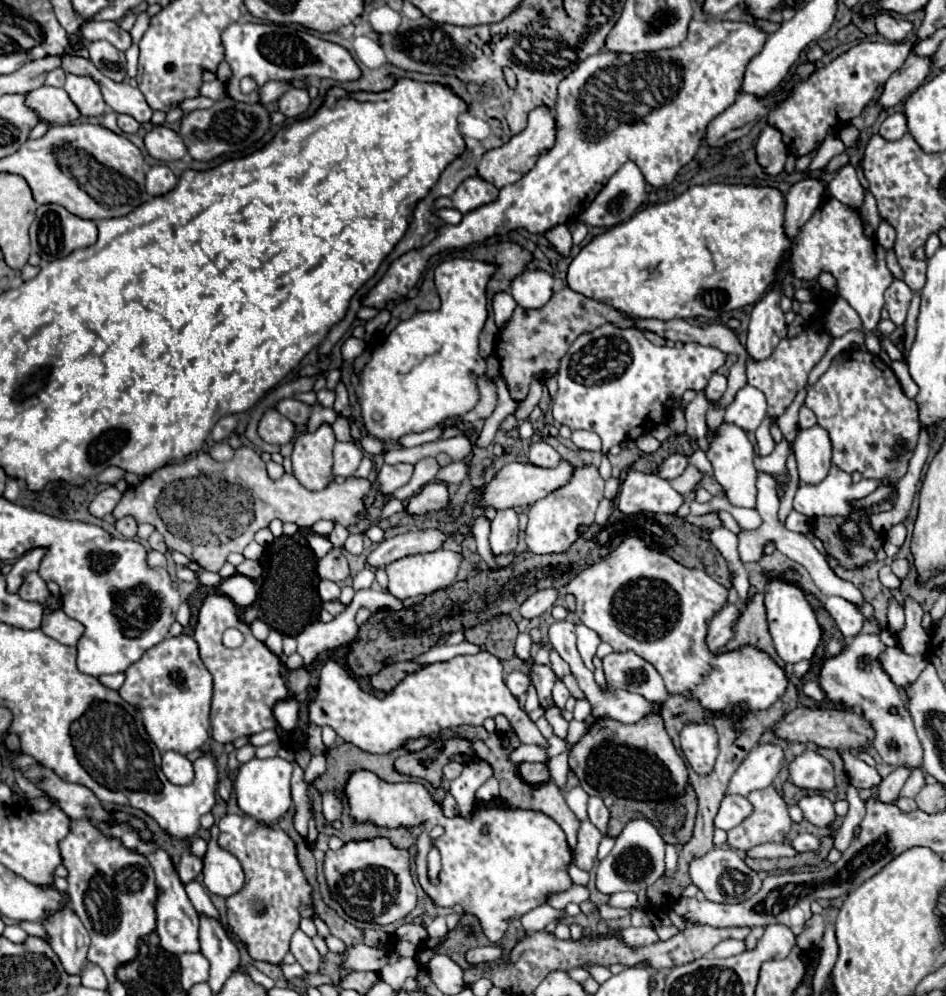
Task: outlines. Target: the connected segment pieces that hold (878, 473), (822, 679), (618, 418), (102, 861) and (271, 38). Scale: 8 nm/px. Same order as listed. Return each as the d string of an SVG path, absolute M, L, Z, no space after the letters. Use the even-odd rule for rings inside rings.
M845 350L833 358L829 370L809 388L805 406L817 416L817 424L829 432L833 462L845 472L861 472L863 478L903 478L907 462L917 446L917 404L905 396L893 370L867 350ZM897 438L905 438L905 456L895 454Z
M859 634L853 642L835 658L825 660L819 676L819 684L825 696L847 708L861 708L865 718L875 728L873 748L881 754L881 758L891 766L905 766L909 770L923 766L923 746L915 734L913 720L909 720L907 712L901 712L901 692L891 682L891 678L883 672L879 664L879 654L885 650L885 644L877 634ZM897 706L899 714L889 714L889 708Z
M605 324L605 326L601 326L601 328L597 328L597 330L589 332L589 334L581 334L581 336L571 344L569 352L561 358L561 366L559 366L559 374L557 374L559 392L557 392L555 400L553 400L551 412L553 412L555 422L565 424L565 426L569 426L571 430L593 430L593 432L597 432L597 434L601 436L601 440L603 440L603 454L605 454L605 452L609 452L615 444L619 444L619 442L623 442L623 440L637 440L637 438L639 438L641 434L645 434L645 430L649 430L653 424L661 424L661 422L665 420L665 414L667 414L667 412L665 412L665 402L667 402L667 398L669 398L669 396L681 398L683 392L689 390L689 388L691 388L691 390L697 390L697 392L703 390L703 388L707 386L711 374L715 374L717 368L723 366L723 362L725 362L725 354L723 354L721 350L713 348L713 346L703 346L703 344L685 344L683 348L655 346L655 344L651 344L639 330L633 330L633 328L621 330L621 328L615 328L613 324Z
M71 820L69 834L59 842L61 850L61 864L67 868L67 896L73 912L79 916L83 926L87 928L91 936L89 946L89 960L97 966L105 968L105 974L115 976L115 970L121 964L131 962L137 956L139 950L139 938L151 934L155 930L155 898L157 898L157 886L155 886L155 872L149 860L121 844L121 840L111 838L103 834L99 828L95 828L89 820Z
M235 22L223 32L225 60L233 70L233 76L227 84L227 92L233 100L255 104L259 102L259 92L243 94L239 88L241 78L251 76L257 86L263 86L269 80L293 80L303 76L333 78L337 82L353 82L361 78L361 70L353 56L339 44L321 40L303 32L295 26L281 24L253 24L253 22Z

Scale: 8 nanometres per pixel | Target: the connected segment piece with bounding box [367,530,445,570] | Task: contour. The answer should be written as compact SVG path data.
M415 530L415 532L405 532L399 534L395 538L383 540L381 544L375 546L375 550L371 550L367 554L367 564L371 568L385 568L387 564L405 558L405 556L413 556L413 554L423 554L423 552L433 552L439 550L445 542L445 534L441 534L439 530Z

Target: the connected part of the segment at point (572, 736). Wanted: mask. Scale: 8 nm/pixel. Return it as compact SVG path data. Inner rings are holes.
M571 720L569 722L569 730L567 730L567 742L569 744L575 744L577 740L581 740L587 732L587 724L585 722L577 722L577 720Z

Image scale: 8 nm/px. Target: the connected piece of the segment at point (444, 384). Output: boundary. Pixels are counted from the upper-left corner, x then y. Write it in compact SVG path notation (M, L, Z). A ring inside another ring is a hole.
M453 258L435 268L434 282L441 300L439 310L419 312L409 320L397 324L387 340L373 352L371 360L361 372L361 418L371 436L377 440L399 440L405 434L425 432L447 418L467 414L479 402L477 378L485 374L485 360L479 356L479 332L487 318L485 286L493 276L493 264L481 264L477 260Z

